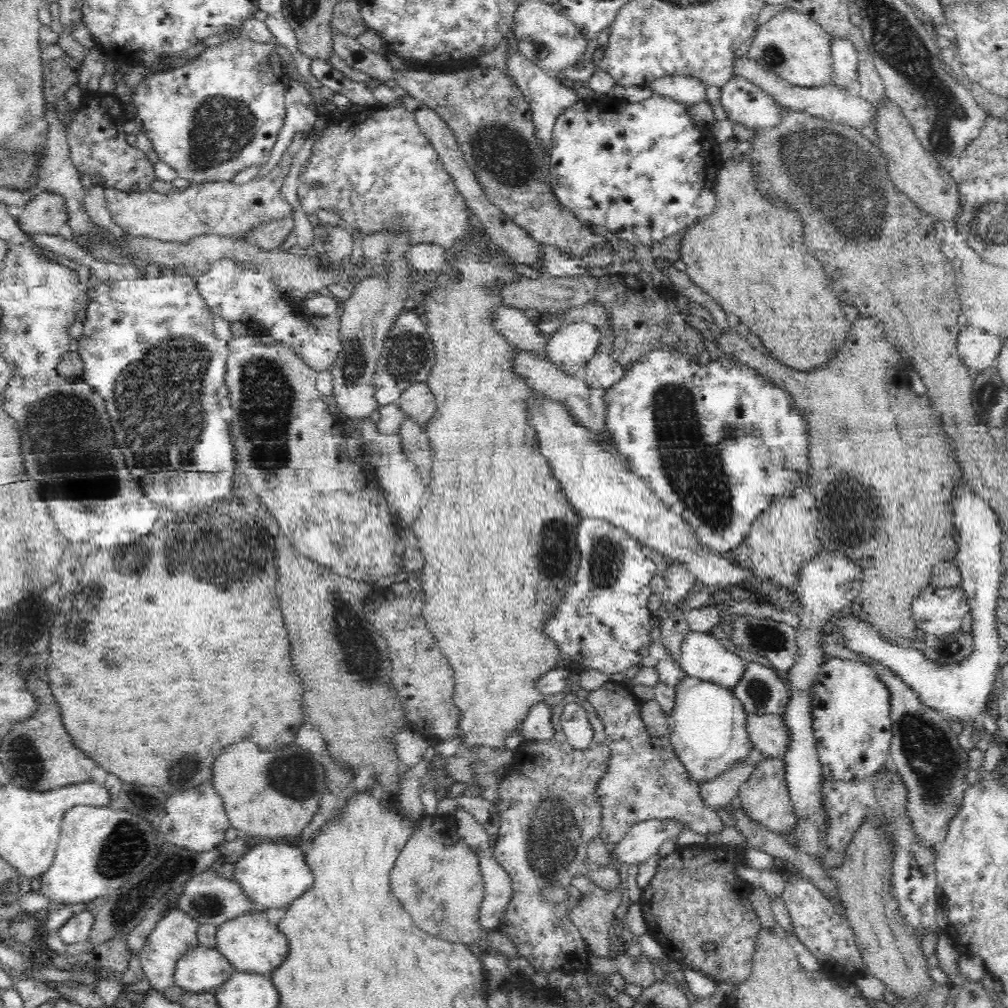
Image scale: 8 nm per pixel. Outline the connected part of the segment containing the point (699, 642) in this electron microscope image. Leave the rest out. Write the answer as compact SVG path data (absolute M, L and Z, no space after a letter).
M690 630L684 636L678 661L687 675L730 690L738 684L747 668L742 658L726 650L713 634Z

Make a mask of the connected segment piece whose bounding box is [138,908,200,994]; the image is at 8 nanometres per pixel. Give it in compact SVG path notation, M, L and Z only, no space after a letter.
M166 909L162 918L156 923L154 930L150 932L140 954L138 954L138 962L141 963L145 977L151 984L150 988L163 994L166 988L174 985L173 976L178 960L187 950L199 945L197 939L199 925L198 921L180 909Z

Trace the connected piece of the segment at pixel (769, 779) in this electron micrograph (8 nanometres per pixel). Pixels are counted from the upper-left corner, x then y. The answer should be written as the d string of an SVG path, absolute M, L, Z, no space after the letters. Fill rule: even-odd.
M766 757L759 761L748 780L739 788L737 797L739 805L745 813L754 821L760 824L761 828L769 831L791 832L795 822L795 811L791 806L790 791L787 790L785 759L778 757Z

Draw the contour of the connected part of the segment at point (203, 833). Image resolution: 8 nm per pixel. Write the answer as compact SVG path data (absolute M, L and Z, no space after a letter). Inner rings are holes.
M202 784L198 788L178 792L168 796L166 816L160 820L159 832L163 840L180 848L188 848L194 852L208 852L216 849L224 840L224 832L230 828L228 815L224 812L222 798L216 794L212 784Z

